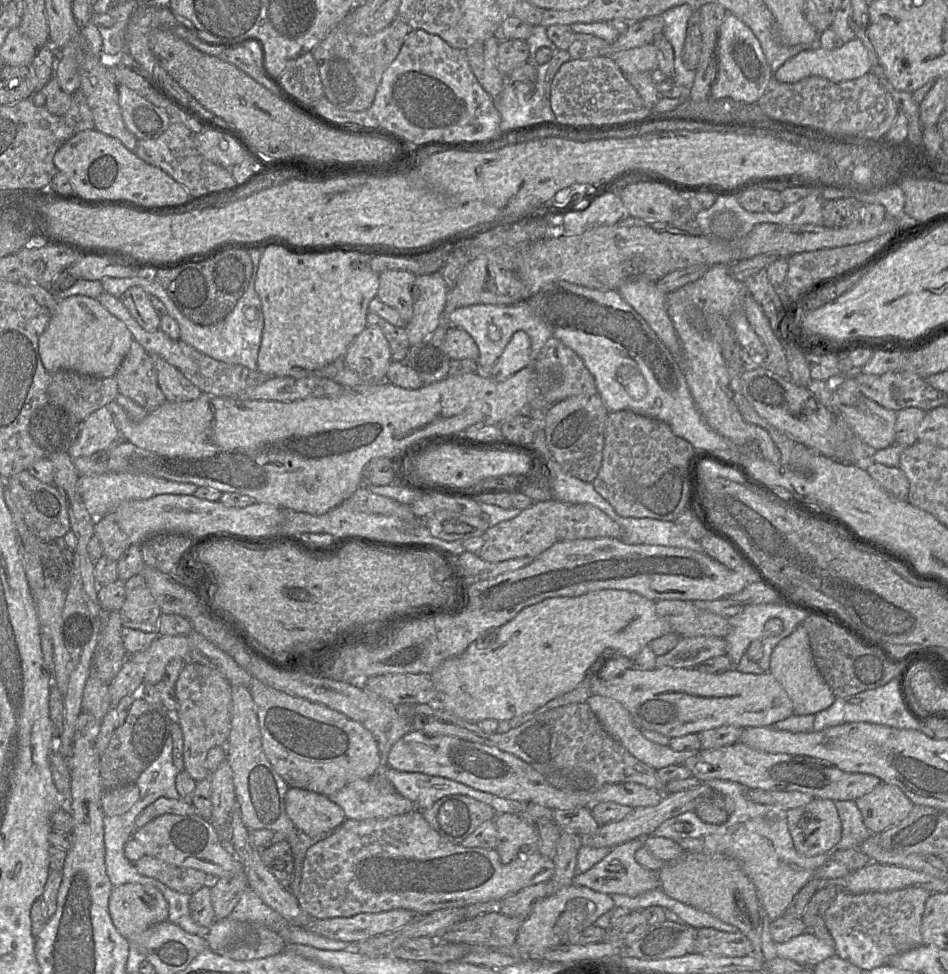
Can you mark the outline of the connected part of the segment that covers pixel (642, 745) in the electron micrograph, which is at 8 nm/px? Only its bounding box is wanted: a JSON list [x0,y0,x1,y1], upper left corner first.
[586,695,697,770]

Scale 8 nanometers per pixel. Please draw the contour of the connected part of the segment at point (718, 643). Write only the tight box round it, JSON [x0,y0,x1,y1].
[655,636,726,668]

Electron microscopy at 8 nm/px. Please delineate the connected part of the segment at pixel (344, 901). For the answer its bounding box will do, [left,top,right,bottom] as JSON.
[298,810,555,919]

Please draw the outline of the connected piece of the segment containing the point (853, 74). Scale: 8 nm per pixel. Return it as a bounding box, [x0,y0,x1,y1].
[773,38,871,83]

